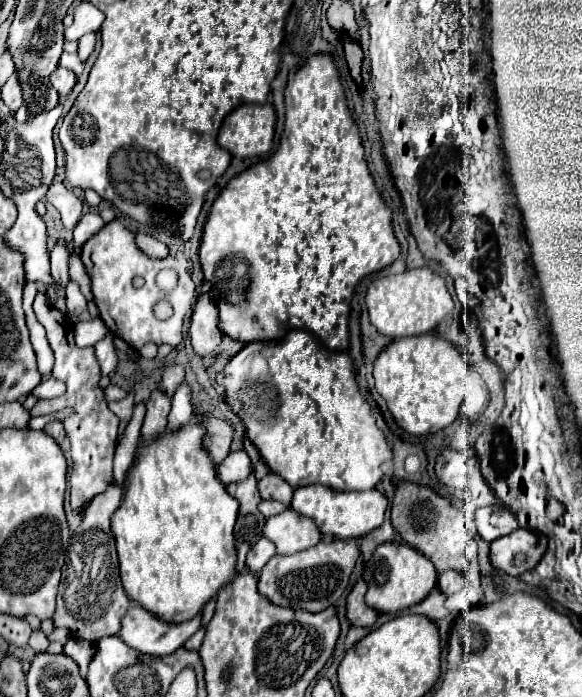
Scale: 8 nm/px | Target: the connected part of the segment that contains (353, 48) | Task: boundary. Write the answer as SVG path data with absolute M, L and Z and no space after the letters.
M345 37L345 57L347 57L347 63L349 63L351 77L353 77L355 85L361 89L361 85L363 85L363 79L361 79L363 51L361 51L361 47L359 47L359 43L357 43L357 41L353 41L353 39L347 39L347 37Z

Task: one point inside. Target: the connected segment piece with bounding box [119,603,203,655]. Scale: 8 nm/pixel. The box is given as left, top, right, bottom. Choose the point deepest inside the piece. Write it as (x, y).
(140, 629)

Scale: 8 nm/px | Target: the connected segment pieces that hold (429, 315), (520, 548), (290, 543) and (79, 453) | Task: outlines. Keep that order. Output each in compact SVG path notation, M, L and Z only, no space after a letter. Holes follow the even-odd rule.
M429 267L375 279L367 289L365 303L371 323L381 335L387 335L391 339L431 333L439 325L439 321L453 309L453 299L445 287L445 279Z
M517 529L511 535L505 535L491 543L489 559L493 567L517 577L523 573L523 565L535 565L545 555L545 551L545 537L541 533ZM517 557L521 557L519 565L515 565Z
M293 509L267 519L263 535L275 543L279 555L299 553L315 547L315 543L321 541L321 531L315 527L315 523L307 517L295 515Z
M37 293L33 303L37 321L47 331L47 341L55 353L55 365L53 365L53 377L63 381L67 385L65 395L49 401L37 401L31 409L31 415L49 415L55 411L61 411L65 407L71 407L75 411L73 417L65 419L65 431L71 441L71 459L73 459L73 473L71 473L71 507L77 511L85 501L91 501L95 495L103 493L111 481L111 469L113 469L113 453L117 445L117 427L119 419L109 411L103 389L99 387L101 371L97 357L93 353L93 347L81 349L73 341L73 321L63 315L59 309L55 309L45 293Z

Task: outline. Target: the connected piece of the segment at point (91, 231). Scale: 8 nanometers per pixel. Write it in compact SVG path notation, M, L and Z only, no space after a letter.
M87 213L79 219L79 223L75 225L73 231L73 243L75 245L83 245L87 239L91 239L93 235L97 235L97 231L103 229L103 219L99 217L99 213Z

